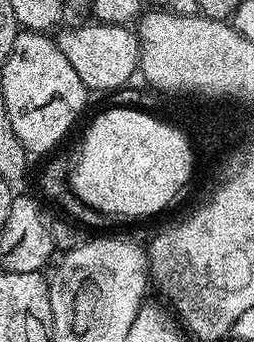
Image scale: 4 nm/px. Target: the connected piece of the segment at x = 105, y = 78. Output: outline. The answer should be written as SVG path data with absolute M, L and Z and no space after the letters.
M96 21L94 25L79 26L76 30L64 29L57 41L61 52L65 52L65 60L73 64L73 72L81 76L81 84L85 84L88 91L115 90L125 85L134 74L136 77L139 70L139 36L127 24Z

